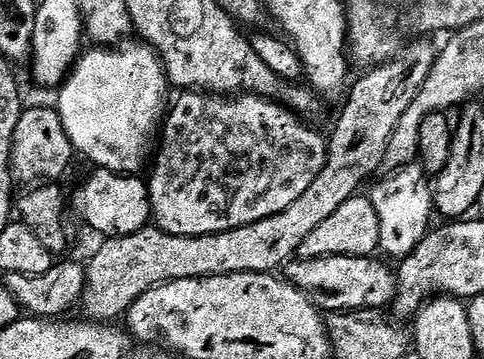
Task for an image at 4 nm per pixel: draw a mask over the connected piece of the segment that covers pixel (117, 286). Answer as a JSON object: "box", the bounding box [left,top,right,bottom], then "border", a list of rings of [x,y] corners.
{"box":[79,40,439,322],"border":[[[413,40],[404,45],[401,51],[391,60],[386,60],[383,64],[370,67],[366,76],[361,76],[352,81],[351,87],[348,89],[347,97],[349,101],[345,104],[345,109],[341,112],[341,117],[337,120],[337,125],[333,128],[333,133],[328,133],[327,143],[329,146],[329,161],[323,166],[323,170],[319,170],[319,178],[315,178],[315,182],[311,182],[311,186],[307,186],[307,190],[303,190],[303,194],[299,198],[295,198],[295,202],[291,202],[291,206],[287,206],[287,210],[283,210],[279,214],[275,214],[271,218],[263,218],[254,224],[247,226],[239,226],[235,230],[227,230],[226,232],[216,232],[210,236],[172,236],[170,232],[164,232],[156,226],[146,226],[140,228],[135,234],[127,234],[126,236],[115,236],[104,241],[105,245],[98,250],[93,256],[93,261],[88,261],[87,271],[85,273],[85,292],[81,296],[79,303],[80,310],[86,312],[88,319],[93,322],[113,322],[116,316],[124,317],[128,313],[129,307],[140,298],[147,290],[154,288],[156,284],[165,284],[168,280],[178,280],[179,278],[193,278],[195,276],[222,276],[223,274],[231,274],[232,272],[272,272],[278,271],[277,267],[288,265],[301,251],[301,244],[307,238],[307,234],[314,232],[318,226],[323,226],[323,222],[327,222],[327,218],[331,218],[331,214],[335,214],[335,210],[339,210],[339,206],[343,206],[343,202],[347,202],[352,196],[358,195],[362,191],[361,183],[364,180],[372,181],[378,175],[377,171],[382,171],[385,163],[385,155],[387,154],[387,146],[391,142],[391,138],[395,134],[395,126],[399,126],[399,118],[403,118],[403,114],[407,114],[407,106],[411,106],[411,102],[415,102],[415,94],[419,94],[419,90],[423,86],[423,82],[427,82],[427,74],[431,74],[431,66],[435,66],[435,58],[439,51],[438,45],[432,44],[429,40]]]}

